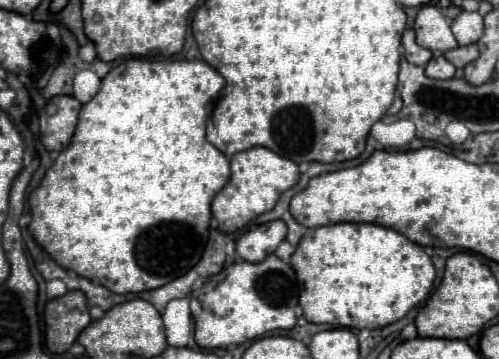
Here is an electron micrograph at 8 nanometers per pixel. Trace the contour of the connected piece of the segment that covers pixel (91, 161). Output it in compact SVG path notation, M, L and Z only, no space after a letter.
M130 58L114 66L108 76L102 80L102 86L98 94L80 108L78 126L74 132L74 138L70 146L66 146L56 162L50 166L48 176L44 174L38 188L32 190L28 204L32 212L32 222L28 226L34 240L54 258L54 262L66 270L74 270L78 276L84 276L88 280L98 280L114 294L138 294L144 290L160 288L174 278L184 276L202 256L206 240L208 240L208 226L210 226L210 204L212 198L226 186L230 178L230 166L226 156L214 148L204 132L206 132L206 120L210 112L216 106L216 100L220 96L220 90L224 86L224 78L208 66L204 60L144 60L144 58Z

